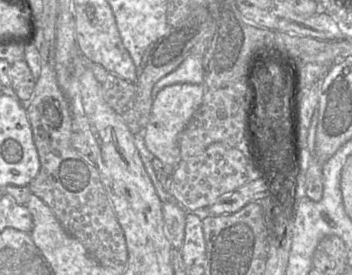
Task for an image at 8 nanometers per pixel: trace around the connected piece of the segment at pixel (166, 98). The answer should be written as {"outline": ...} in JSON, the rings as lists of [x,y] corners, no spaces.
{"outline":[[[173,84],[163,88],[153,99],[151,114],[142,133],[151,154],[162,162],[176,166],[181,161],[179,137],[202,103],[203,84]]]}

